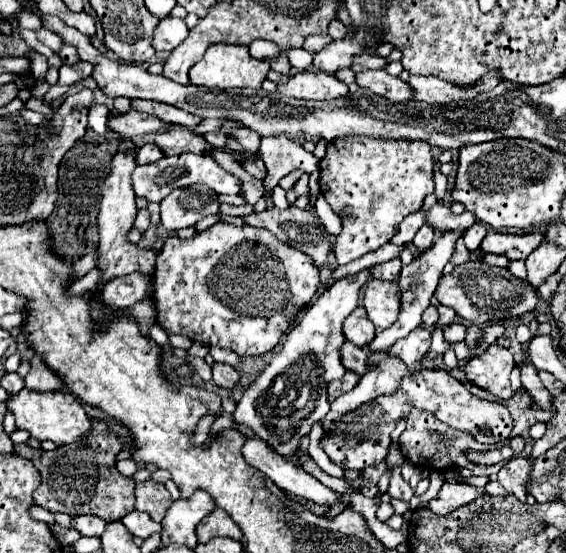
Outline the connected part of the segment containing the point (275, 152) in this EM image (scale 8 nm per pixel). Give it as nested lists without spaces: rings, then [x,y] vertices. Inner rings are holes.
[[[286,135],[262,137],[260,155],[268,169],[268,175],[264,179],[266,189],[274,189],[278,181],[294,169],[302,169],[304,173],[314,173],[318,171],[318,163],[320,163],[318,157],[304,151],[298,143],[290,141]]]

